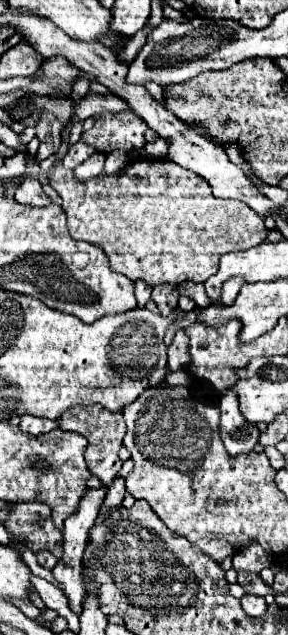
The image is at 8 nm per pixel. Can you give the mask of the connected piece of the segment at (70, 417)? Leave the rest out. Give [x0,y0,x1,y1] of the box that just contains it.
[60,405,126,485]

